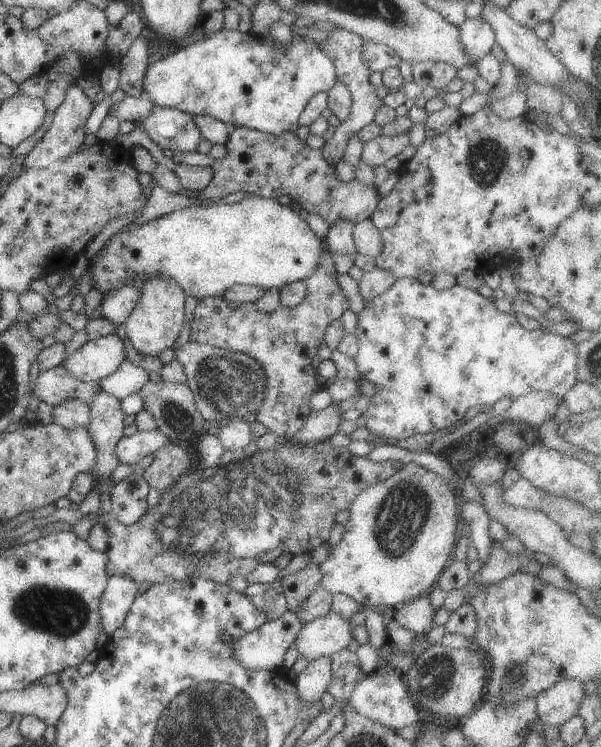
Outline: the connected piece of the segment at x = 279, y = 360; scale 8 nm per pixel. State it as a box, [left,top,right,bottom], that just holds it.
[190,240,350,440]

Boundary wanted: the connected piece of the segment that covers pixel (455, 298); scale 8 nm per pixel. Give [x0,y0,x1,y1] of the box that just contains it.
[354,277,578,440]

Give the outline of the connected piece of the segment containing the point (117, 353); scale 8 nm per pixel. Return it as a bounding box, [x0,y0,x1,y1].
[62,333,126,381]

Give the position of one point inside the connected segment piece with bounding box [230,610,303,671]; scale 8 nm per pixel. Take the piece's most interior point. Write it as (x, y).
(265, 648)

